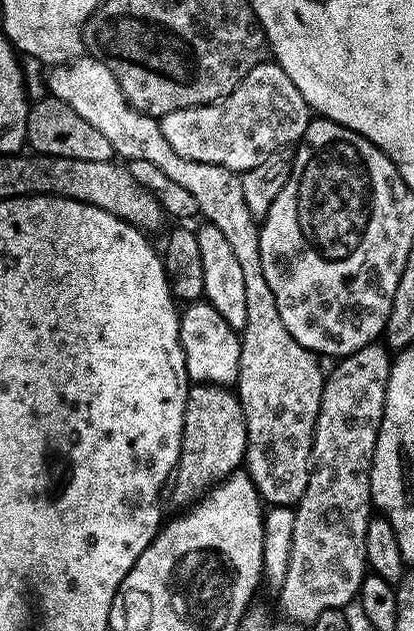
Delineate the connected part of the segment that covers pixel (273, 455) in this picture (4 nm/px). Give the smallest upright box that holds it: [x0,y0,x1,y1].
[48,57,326,508]

